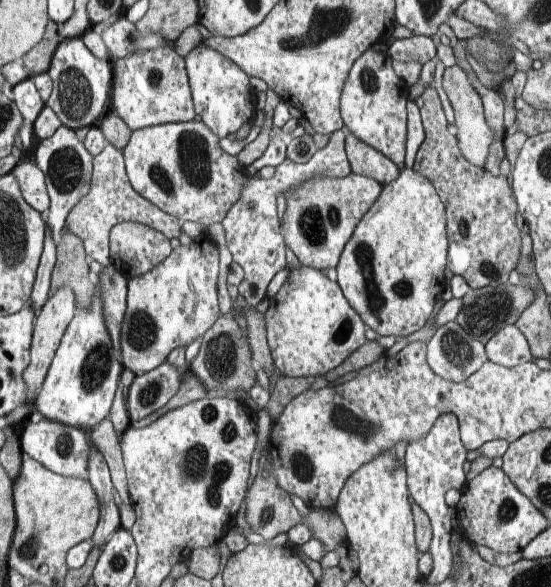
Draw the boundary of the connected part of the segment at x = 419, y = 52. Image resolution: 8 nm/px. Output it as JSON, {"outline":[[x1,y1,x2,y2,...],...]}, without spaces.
{"outline":[[413,35,407,39,397,39,386,52,399,62,419,62,425,64,436,56,436,47,431,38,425,35]]}

